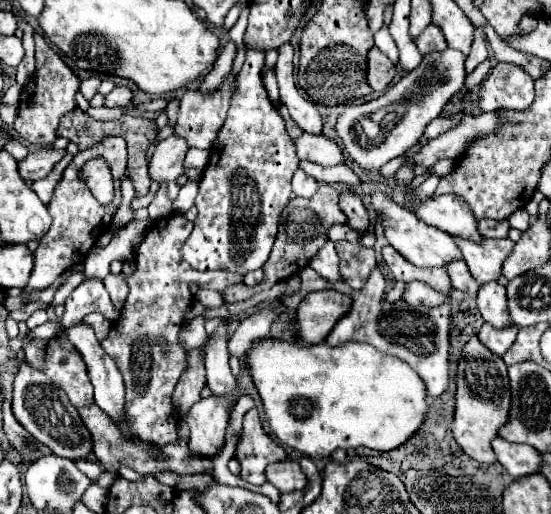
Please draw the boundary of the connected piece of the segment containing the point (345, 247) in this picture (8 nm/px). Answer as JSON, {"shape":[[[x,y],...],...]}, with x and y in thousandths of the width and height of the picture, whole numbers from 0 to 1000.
{"shape":[[[613,469],[610,473],[610,488],[617,496],[617,531],[621,531],[621,543],[639,562],[657,562],[661,551],[668,547],[668,535],[682,519],[679,484],[664,484],[653,473]]]}

